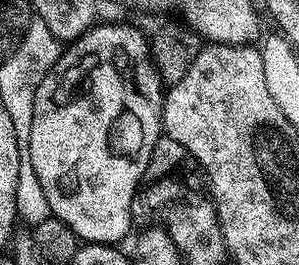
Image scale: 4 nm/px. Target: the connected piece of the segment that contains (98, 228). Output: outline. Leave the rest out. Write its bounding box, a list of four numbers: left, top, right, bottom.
[30,24,164,245]

